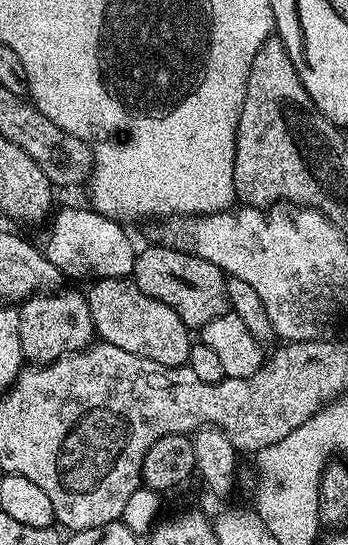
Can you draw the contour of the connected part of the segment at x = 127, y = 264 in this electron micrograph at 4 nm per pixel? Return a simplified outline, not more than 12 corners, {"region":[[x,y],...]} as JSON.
{"region":[[68,207],[42,250],[63,276],[131,276],[121,222]]}

